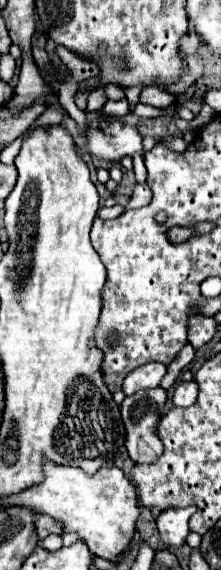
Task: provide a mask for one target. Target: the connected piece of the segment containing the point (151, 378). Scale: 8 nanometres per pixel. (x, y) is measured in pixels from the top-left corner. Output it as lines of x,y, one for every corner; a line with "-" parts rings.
149,362
137,367
123,381
123,391
125,391
125,395
133,395
135,391
141,391
141,389
159,387
159,383
165,377
166,372
167,366
159,362

